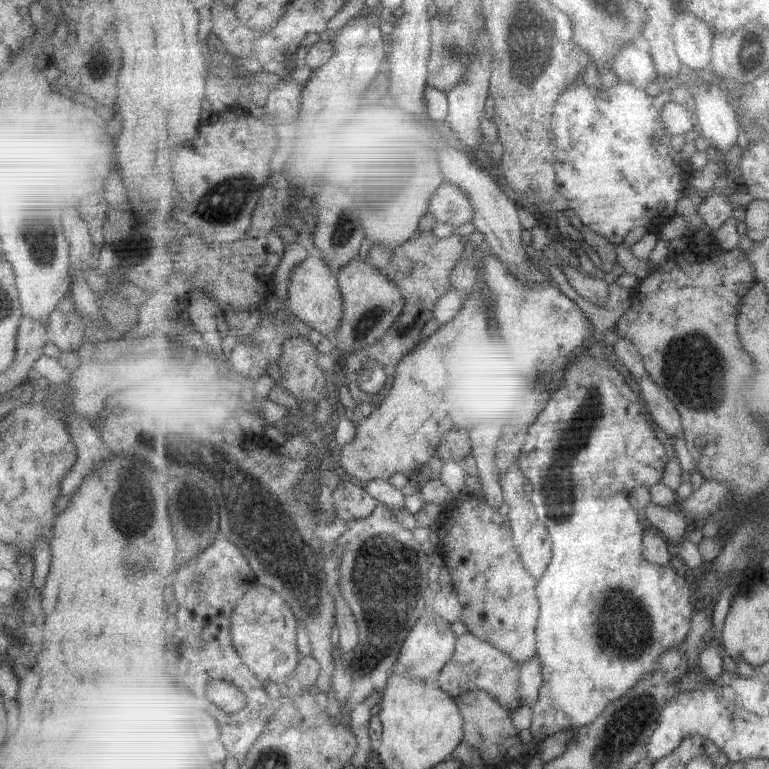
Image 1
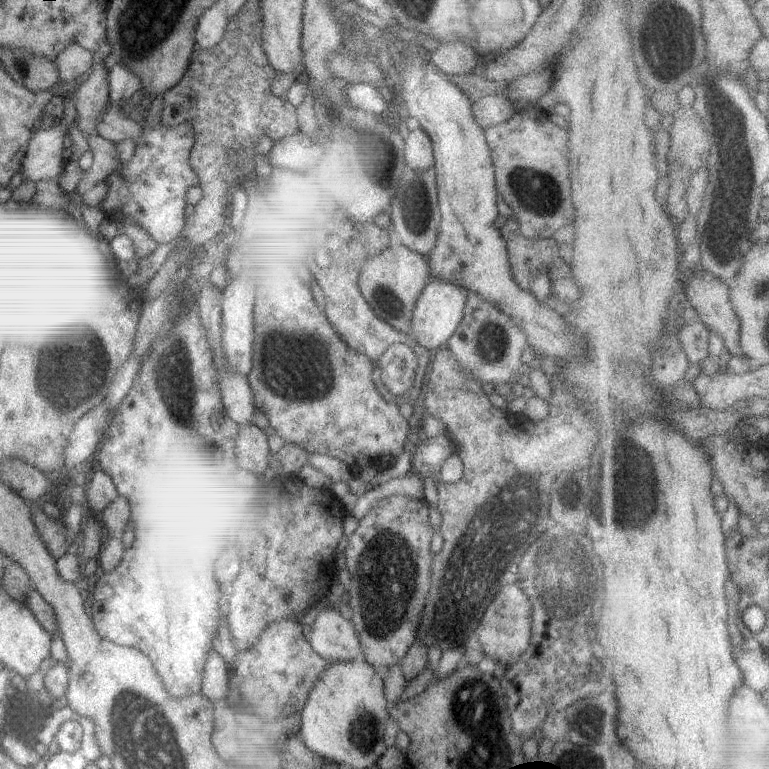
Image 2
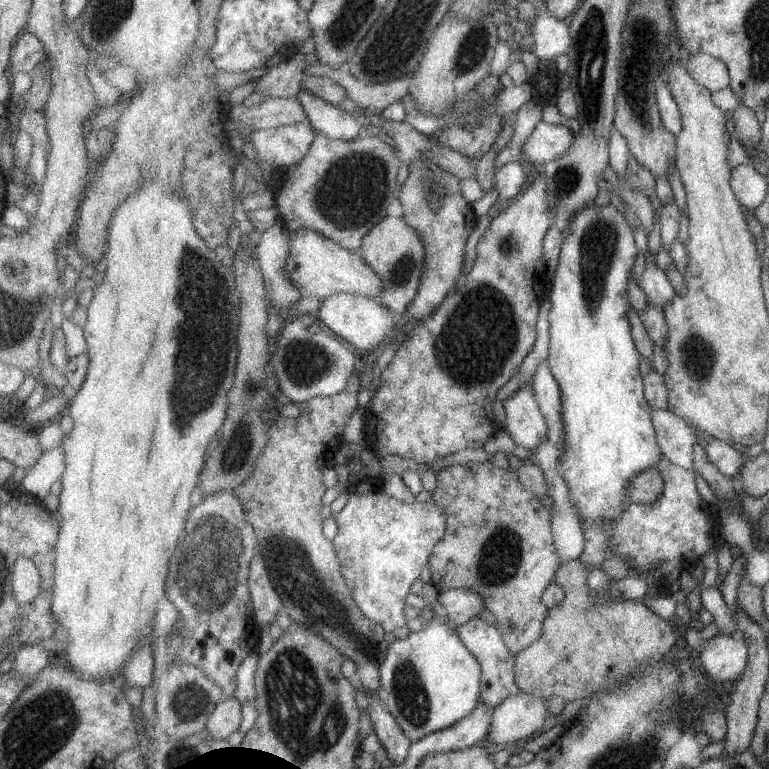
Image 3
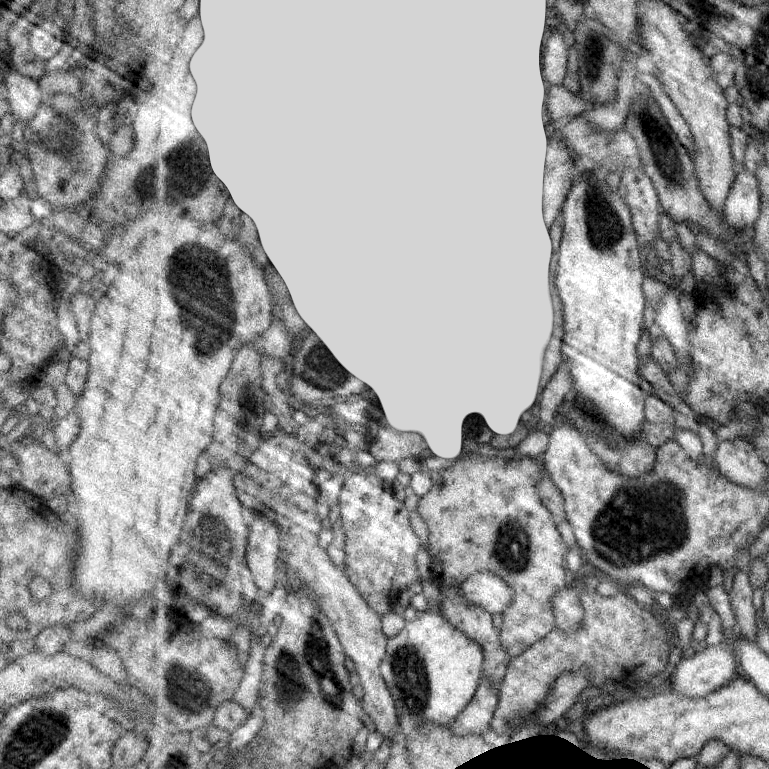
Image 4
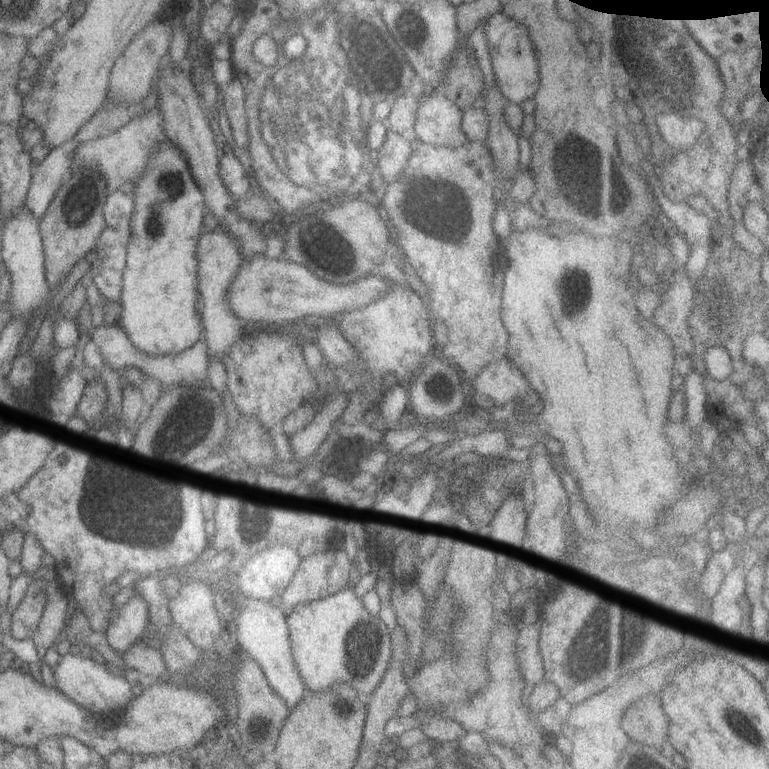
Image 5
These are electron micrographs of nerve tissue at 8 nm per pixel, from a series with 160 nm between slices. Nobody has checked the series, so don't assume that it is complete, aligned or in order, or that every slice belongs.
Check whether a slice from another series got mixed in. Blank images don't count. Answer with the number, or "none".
none

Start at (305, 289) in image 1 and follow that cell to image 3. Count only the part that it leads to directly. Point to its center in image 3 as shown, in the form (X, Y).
(363, 321)

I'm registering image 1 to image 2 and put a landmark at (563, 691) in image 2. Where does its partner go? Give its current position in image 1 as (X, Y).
(205, 691)

